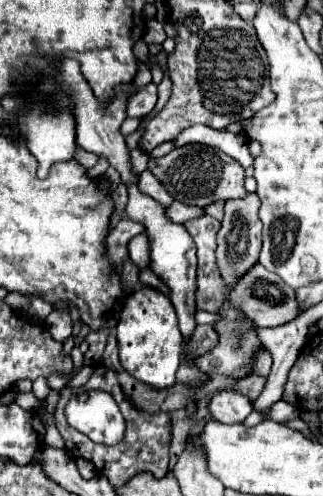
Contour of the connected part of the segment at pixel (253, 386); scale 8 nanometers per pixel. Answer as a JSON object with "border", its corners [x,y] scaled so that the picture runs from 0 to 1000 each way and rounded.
{"border":[[[771,754],[765,762],[752,762],[752,766],[740,766],[740,770],[728,770],[721,778],[703,778],[703,782],[684,782],[684,786],[728,786],[728,790],[746,790],[746,794],[759,794],[783,810],[802,794],[808,794],[808,786],[814,786],[814,778],[820,778],[820,762],[814,758],[796,758],[796,754]]]}

